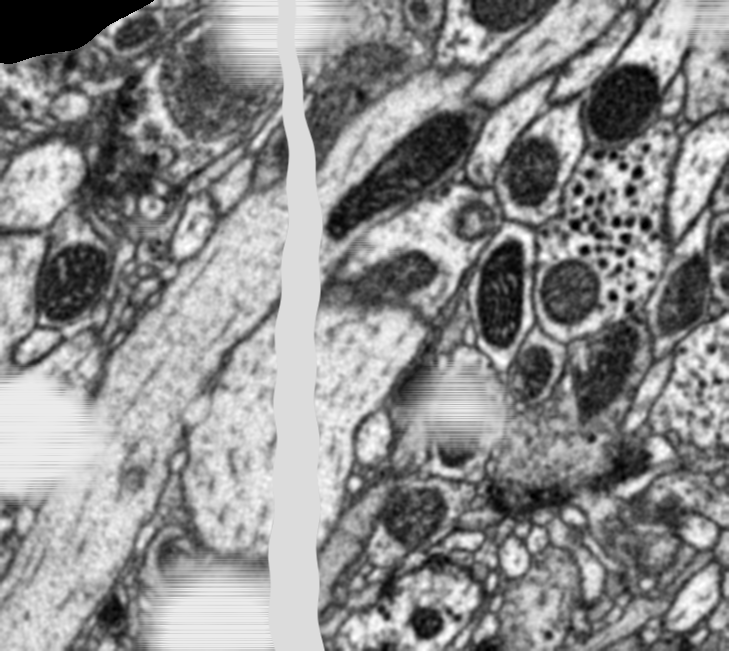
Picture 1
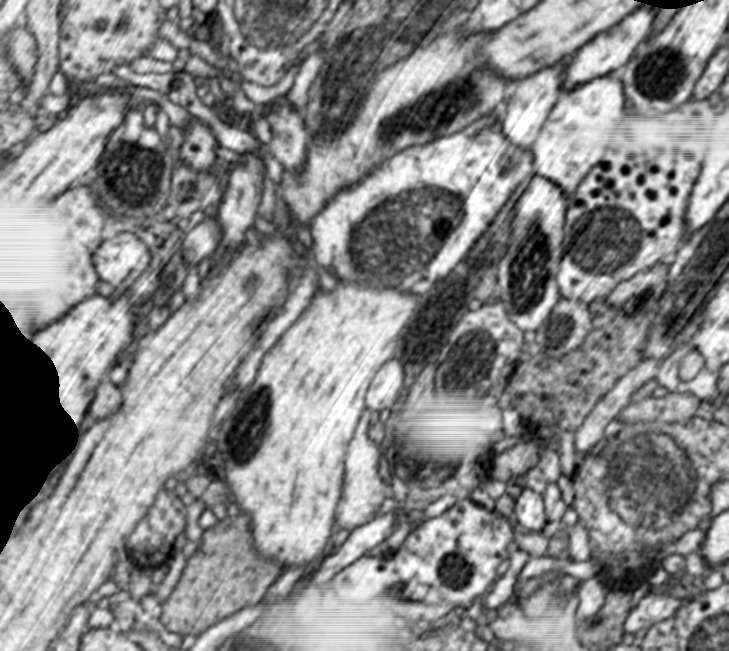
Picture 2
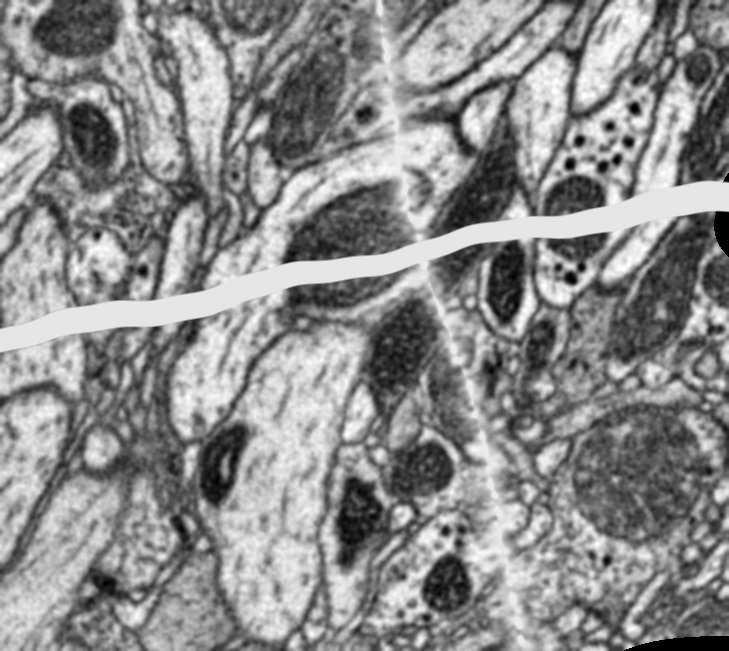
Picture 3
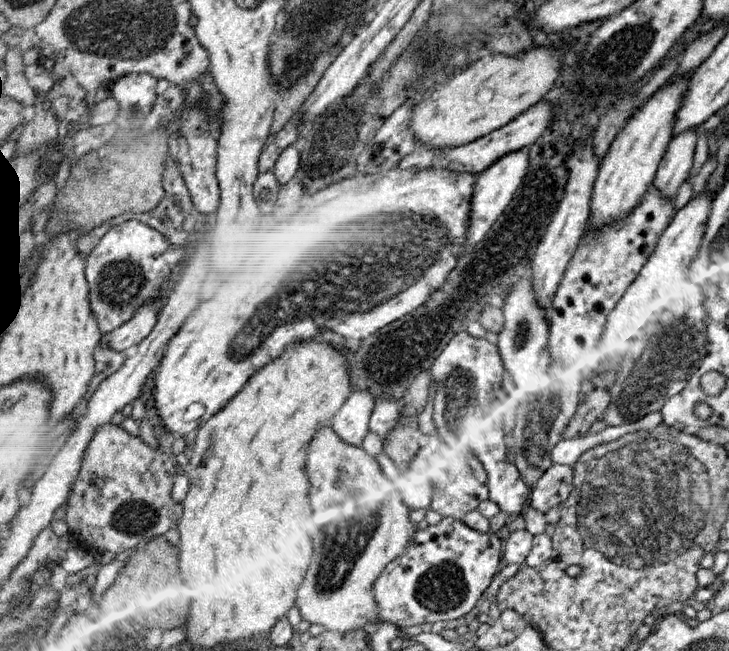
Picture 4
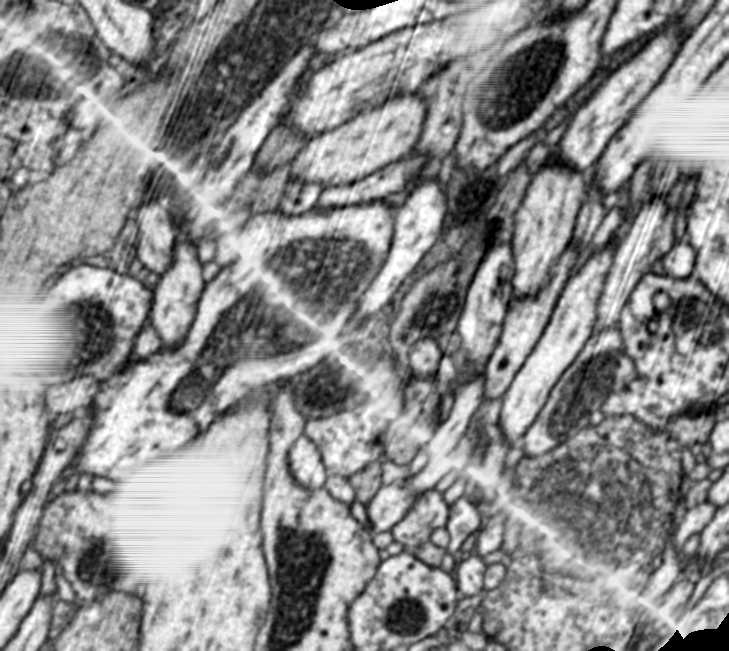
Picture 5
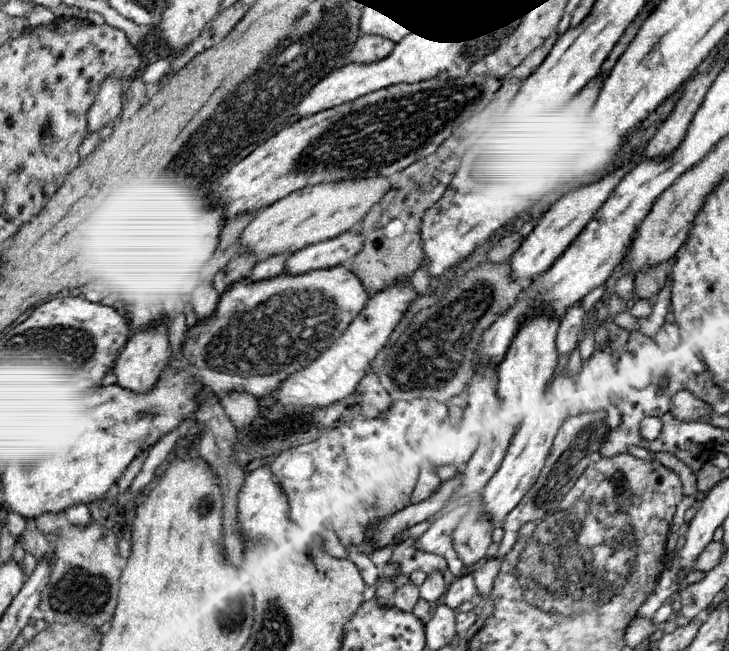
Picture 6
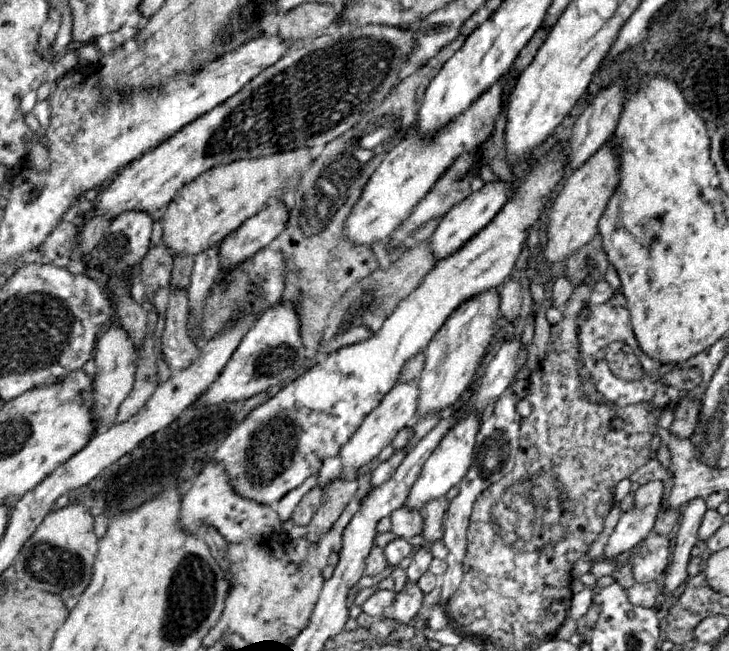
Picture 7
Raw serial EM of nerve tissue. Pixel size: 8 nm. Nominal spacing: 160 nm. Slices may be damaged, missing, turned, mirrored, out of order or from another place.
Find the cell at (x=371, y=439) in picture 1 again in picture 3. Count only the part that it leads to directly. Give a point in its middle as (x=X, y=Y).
(x=364, y=409)

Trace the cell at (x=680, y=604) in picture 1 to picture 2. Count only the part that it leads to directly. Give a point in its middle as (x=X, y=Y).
(x=728, y=536)

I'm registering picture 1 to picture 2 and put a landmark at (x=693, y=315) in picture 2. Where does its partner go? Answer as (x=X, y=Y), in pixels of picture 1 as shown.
(x=664, y=369)

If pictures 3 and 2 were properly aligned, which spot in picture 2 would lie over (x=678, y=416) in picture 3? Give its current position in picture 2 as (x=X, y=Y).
(x=690, y=426)

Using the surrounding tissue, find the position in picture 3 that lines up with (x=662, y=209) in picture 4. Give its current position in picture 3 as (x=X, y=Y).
(x=630, y=140)

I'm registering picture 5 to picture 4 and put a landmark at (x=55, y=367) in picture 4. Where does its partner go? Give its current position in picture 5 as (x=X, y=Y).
(x=11, y=416)

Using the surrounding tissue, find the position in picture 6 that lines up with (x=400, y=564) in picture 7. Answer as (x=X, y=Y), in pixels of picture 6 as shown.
(x=431, y=608)

